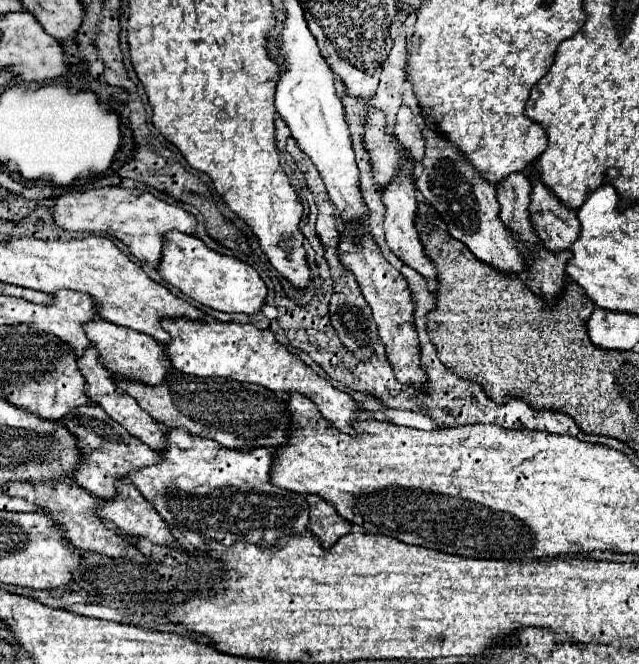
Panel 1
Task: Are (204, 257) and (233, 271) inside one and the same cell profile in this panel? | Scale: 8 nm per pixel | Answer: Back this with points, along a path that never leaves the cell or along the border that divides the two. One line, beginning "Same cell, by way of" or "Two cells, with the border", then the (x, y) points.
Same cell, by way of (220, 265)

